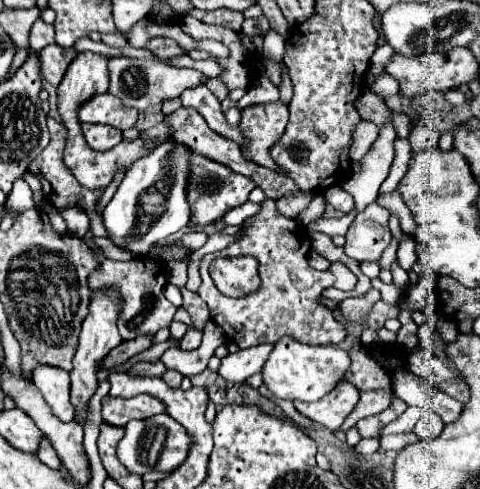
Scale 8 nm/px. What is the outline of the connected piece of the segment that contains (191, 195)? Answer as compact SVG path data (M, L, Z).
M198 153L192 155L192 173L190 173L190 183L188 183L188 201L192 207L192 221L190 225L208 225L212 221L218 221L228 209L238 207L248 201L248 193L256 185L244 177L234 173L230 167L224 167L212 159L206 159Z

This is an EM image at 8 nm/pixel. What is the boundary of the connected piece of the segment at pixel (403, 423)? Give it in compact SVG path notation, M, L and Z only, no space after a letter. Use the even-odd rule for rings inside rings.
M408 407L400 417L396 417L396 421L390 421L388 425L384 425L380 429L380 435L390 435L390 433L410 433L414 431L416 421L422 417L422 409L420 407Z

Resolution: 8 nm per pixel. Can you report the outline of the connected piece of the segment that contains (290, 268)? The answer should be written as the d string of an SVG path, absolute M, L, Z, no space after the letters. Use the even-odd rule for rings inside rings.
M264 199L260 211L242 223L242 237L230 243L226 249L210 253L202 259L200 275L202 285L198 295L208 303L210 319L222 327L228 341L234 341L240 349L256 347L262 343L276 343L284 335L292 335L308 345L336 345L344 339L344 327L332 317L332 309L320 303L322 291L336 287L340 291L352 291L356 275L344 263L332 263L326 271L316 271L308 265L311 242L304 225L290 217L284 217L272 199ZM218 257L256 257L260 263L260 289L246 297L228 297L218 291L208 277L208 265Z

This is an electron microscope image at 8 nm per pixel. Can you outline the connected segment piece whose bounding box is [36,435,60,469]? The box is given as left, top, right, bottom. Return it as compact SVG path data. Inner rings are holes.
M46 435L42 437L40 451L36 453L36 457L38 457L44 465L48 465L50 469L58 469L58 465L60 465L60 459L58 459L58 455L56 455L56 451L54 451L54 447L50 445L50 441L48 441Z

